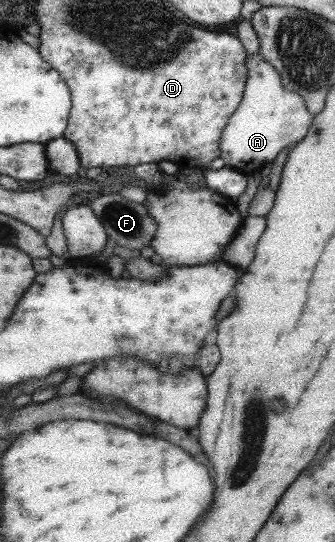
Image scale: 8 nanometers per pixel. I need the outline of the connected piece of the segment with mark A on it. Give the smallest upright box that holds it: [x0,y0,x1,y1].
[219,54,311,174]

